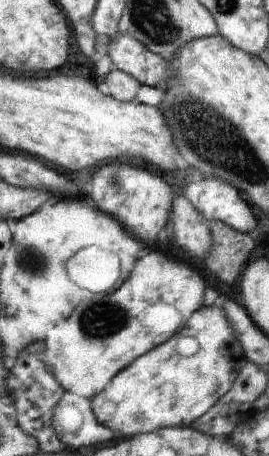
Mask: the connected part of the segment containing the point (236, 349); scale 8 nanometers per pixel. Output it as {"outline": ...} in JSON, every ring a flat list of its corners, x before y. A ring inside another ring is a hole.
{"outline":[[217,303,211,308,201,308,201,312,192,316,179,334,142,355,140,359,133,360,133,363,117,375,100,395,93,396,90,400,91,410,100,426,109,428,117,436,133,437,170,427,191,427,231,391,234,378,237,378,239,370,247,363,246,356,247,353,239,344,236,332,233,332,233,325,225,318,223,308,219,308],[181,336,190,336,198,340,200,348,197,354,181,356,178,353,176,346]]}

